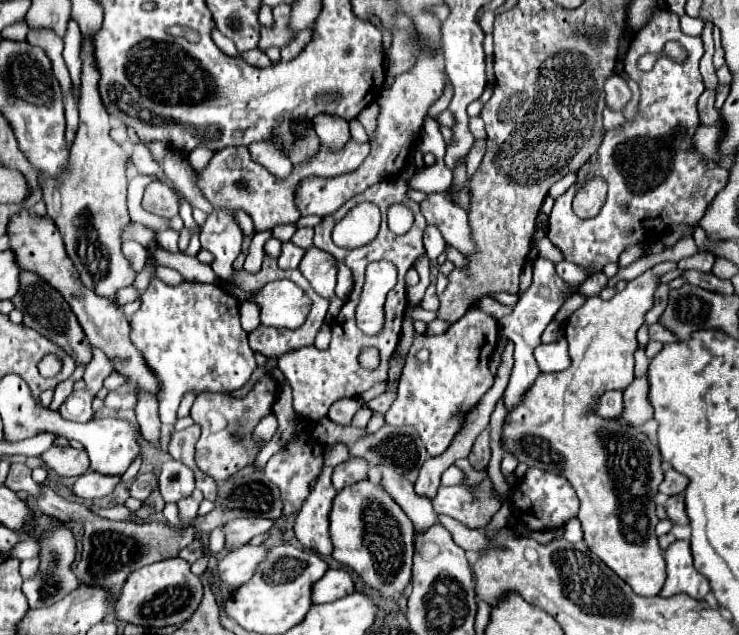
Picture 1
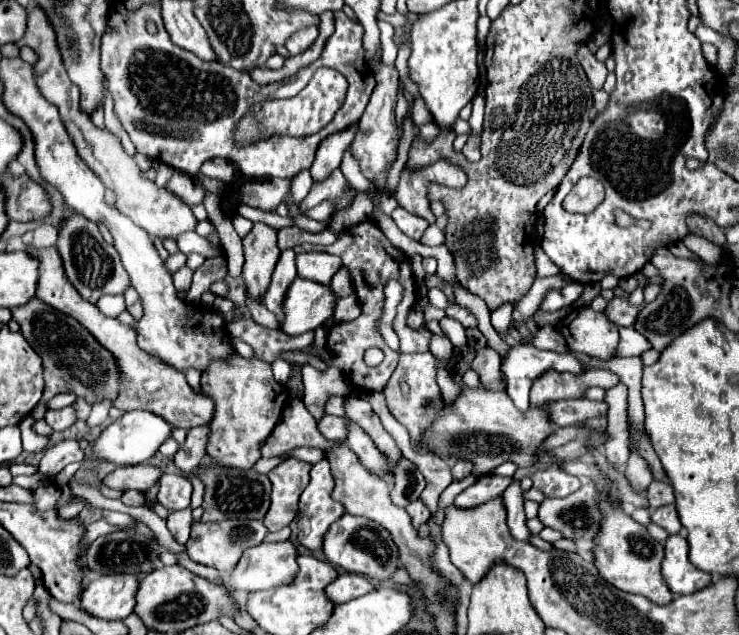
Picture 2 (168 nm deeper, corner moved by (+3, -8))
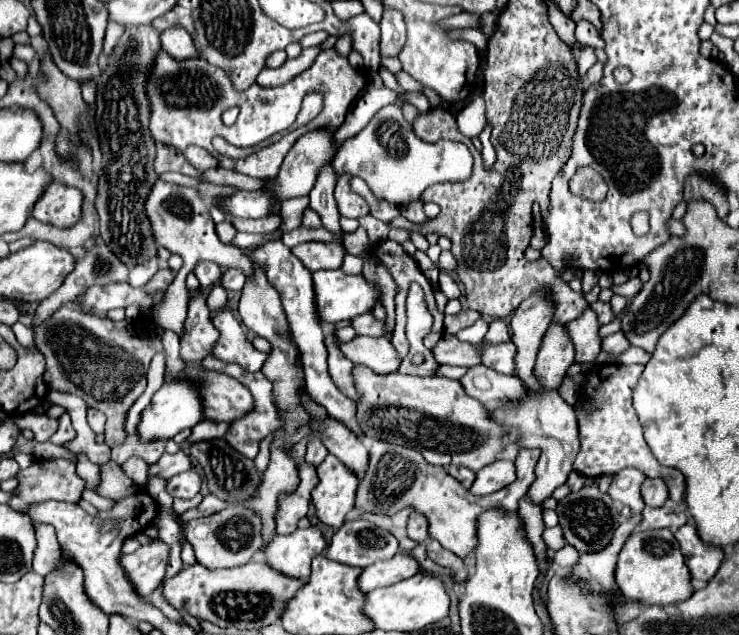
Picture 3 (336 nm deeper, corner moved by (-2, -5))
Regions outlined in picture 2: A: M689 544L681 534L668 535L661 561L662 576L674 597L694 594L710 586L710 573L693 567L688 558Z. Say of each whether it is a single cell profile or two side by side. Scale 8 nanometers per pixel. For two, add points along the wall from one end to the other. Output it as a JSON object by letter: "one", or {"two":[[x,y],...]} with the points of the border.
{"A":"one"}

